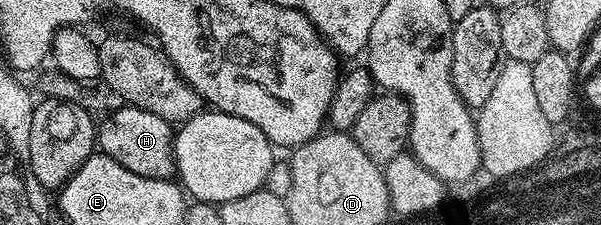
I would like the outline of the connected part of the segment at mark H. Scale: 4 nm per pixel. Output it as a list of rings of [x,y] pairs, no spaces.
[[[125,106],[114,113],[103,116],[98,123],[98,147],[118,165],[138,173],[138,177],[171,180],[176,175],[176,149],[174,127],[146,109]]]

